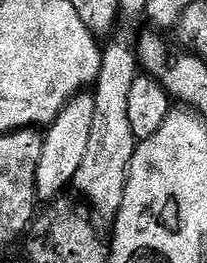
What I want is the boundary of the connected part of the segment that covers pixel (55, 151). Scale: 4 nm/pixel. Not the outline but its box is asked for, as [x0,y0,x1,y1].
[34,94,96,201]

